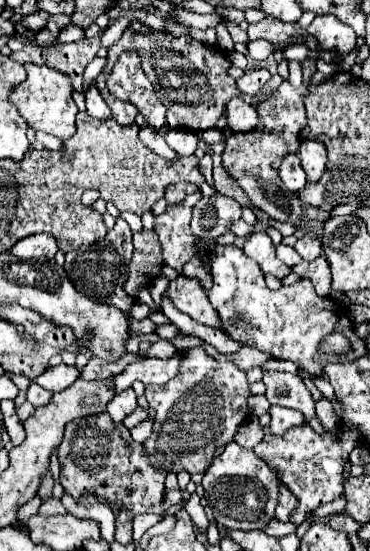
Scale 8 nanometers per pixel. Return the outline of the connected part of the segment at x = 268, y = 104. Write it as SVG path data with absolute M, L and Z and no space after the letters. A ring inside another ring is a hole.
M284 82L276 96L270 100L264 100L256 104L258 110L258 126L256 130L250 130L250 134L230 134L224 140L224 152L222 152L222 166L226 172L238 182L238 186L248 194L252 204L272 216L280 222L290 222L298 226L298 218L302 214L300 200L296 200L294 194L286 192L278 172L274 170L272 162L278 158L284 158L286 154L294 154L298 150L298 136L302 128L306 126L306 114L304 114L304 88L292 88L288 82Z

